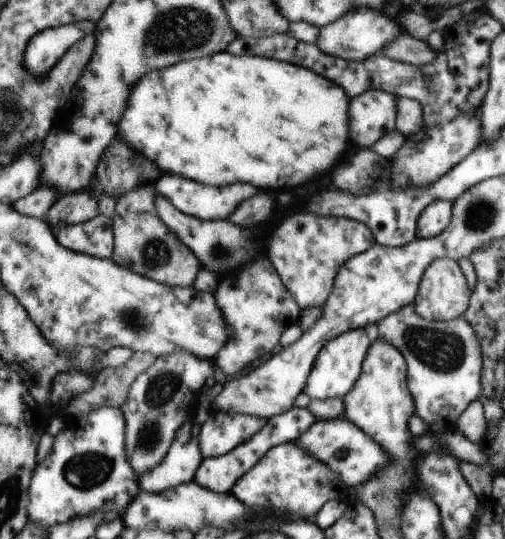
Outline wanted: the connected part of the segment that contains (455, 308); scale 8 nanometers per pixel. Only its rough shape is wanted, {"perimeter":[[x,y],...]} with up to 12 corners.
{"perimeter":[[434,259],[415,311],[429,321],[466,312],[473,289],[459,262]]}

